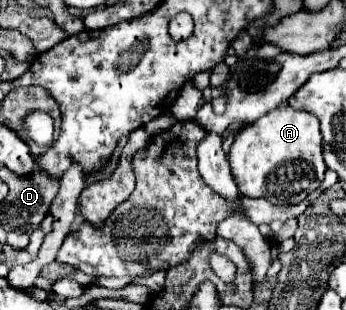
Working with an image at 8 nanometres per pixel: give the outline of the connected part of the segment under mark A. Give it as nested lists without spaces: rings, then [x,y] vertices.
[[[289,104],[277,106],[269,114],[261,116],[259,120],[247,124],[241,128],[235,136],[235,142],[229,150],[229,164],[235,176],[235,182],[239,186],[239,192],[247,198],[267,198],[271,204],[297,204],[307,198],[313,190],[319,188],[325,174],[325,162],[321,156],[321,132],[317,118],[303,110],[293,110]]]

